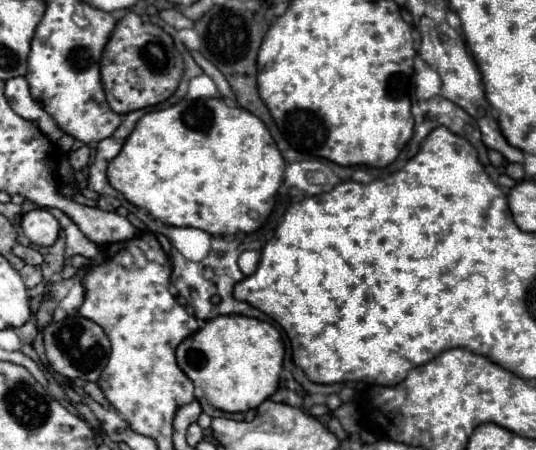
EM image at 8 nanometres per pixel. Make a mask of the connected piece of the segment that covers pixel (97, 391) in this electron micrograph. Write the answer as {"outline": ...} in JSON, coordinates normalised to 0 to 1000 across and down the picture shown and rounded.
{"outline":[[[160,851],[157,856],[157,869],[175,887],[175,891],[183,891],[187,900],[194,900],[194,904],[205,904],[205,896],[198,891],[198,882],[194,882],[194,873],[190,873],[190,864],[183,860],[183,851]]]}

